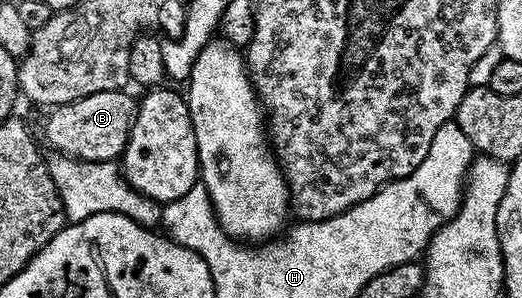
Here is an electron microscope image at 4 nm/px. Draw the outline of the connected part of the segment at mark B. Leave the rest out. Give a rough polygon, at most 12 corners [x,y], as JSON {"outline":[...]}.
{"outline":[[128,89],[48,111],[58,155],[111,162],[137,114]]}

